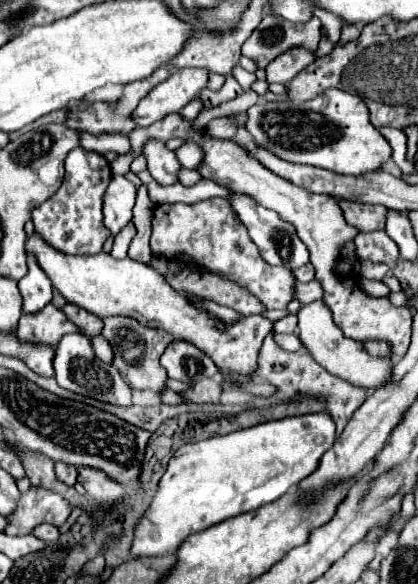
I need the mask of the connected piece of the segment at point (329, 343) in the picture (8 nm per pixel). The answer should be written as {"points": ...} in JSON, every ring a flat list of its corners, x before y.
{"points":[[323,299,307,303,299,309,297,313,299,325,297,325,297,335,303,343,303,347,309,351,309,355,325,367,331,375,337,375,341,379,347,379,349,383,375,389,379,383,385,383,391,377,391,367,393,363,387,363,387,359,371,359,371,355,363,355,363,347,359,347,359,341,353,341,345,337,339,327,333,323,331,309,323,303]]}

